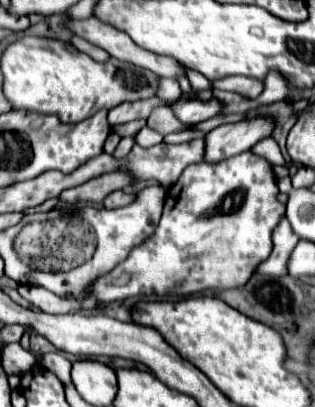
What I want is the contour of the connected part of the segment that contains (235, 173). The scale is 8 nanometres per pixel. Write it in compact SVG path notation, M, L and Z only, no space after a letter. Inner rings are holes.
M243 152L219 164L191 164L181 178L167 190L161 222L153 236L135 246L129 256L111 272L93 280L91 288L79 302L95 298L97 304L109 304L131 296L189 296L209 288L227 290L245 286L255 268L269 258L273 230L285 216L285 204L277 200L277 180L271 164L253 152Z

